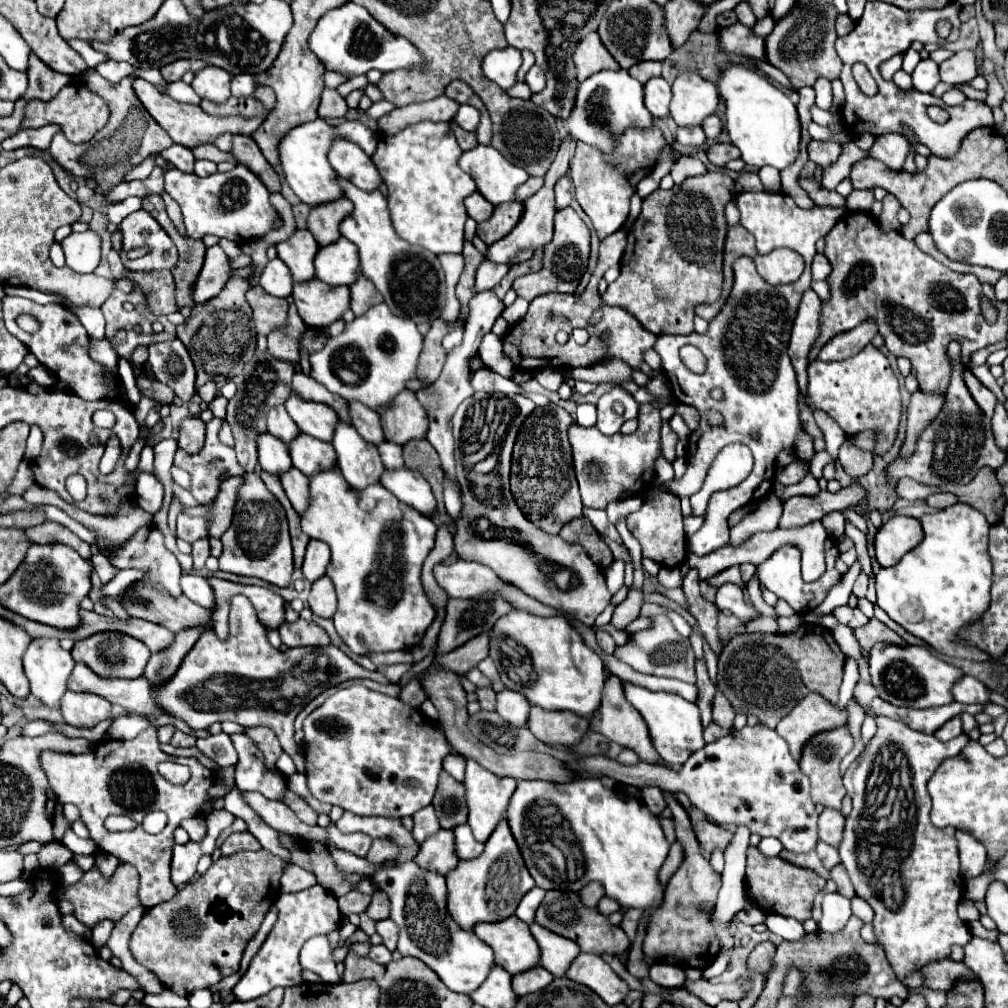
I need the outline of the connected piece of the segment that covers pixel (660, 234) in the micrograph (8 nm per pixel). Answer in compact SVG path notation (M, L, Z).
M706 172L702 176L692 176L686 178L680 186L674 186L672 190L654 190L648 198L644 198L642 202L642 212L638 216L638 220L632 224L630 232L628 232L628 246L624 250L624 256L620 260L620 276L616 282L612 282L608 286L608 290L604 292L604 302L610 306L622 306L626 308L632 316L636 316L636 320L652 334L690 334L694 332L694 306L700 302L716 302L720 292L722 292L722 282L724 282L724 274L722 274L722 252L724 252L724 240L726 240L726 232L728 232L728 224L726 224L726 216L724 216L724 206L726 202L732 198L734 194L734 180L730 176L726 176L724 172Z

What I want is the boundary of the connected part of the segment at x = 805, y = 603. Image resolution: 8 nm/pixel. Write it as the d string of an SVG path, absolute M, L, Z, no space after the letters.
M828 536L828 540L826 540L826 566L828 566L826 574L820 580L816 580L812 584L806 584L802 580L802 574L800 574L800 550L796 546L782 546L770 558L766 558L766 562L762 562L762 564L756 566L756 576L758 576L758 580L760 580L760 584L764 588L768 588L770 592L774 592L778 598L786 600L800 614L800 612L808 612L808 610L814 610L816 606L820 606L822 600L826 598L828 590L836 582L840 582L842 574L834 568L834 562L836 562L838 556L840 556L840 550L836 546L836 540L832 536Z

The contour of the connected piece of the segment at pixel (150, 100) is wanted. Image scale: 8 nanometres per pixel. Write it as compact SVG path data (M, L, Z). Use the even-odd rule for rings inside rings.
M134 80L132 88L134 88L134 94L138 96L138 100L140 100L140 102L144 104L144 108L148 110L148 114L168 132L168 136L170 136L176 144L182 144L182 146L188 146L188 148L196 148L196 146L200 146L200 144L214 142L214 138L220 136L220 134L224 134L224 132L230 132L230 134L246 134L246 136L252 134L252 132L262 124L262 120L264 120L266 114L274 108L274 102L276 102L272 88L260 86L260 88L254 90L252 98L256 98L258 102L262 102L262 106L264 106L262 114L258 114L258 116L254 116L254 118L238 118L238 116L234 116L234 118L212 118L212 116L206 114L200 106L180 104L180 102L176 102L176 100L160 94L160 92L158 92L150 82L146 82L146 80Z

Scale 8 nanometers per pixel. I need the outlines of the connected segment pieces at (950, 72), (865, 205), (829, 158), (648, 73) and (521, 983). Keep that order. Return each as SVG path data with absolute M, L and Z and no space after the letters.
M960 50L952 58L948 58L940 64L942 82L948 82L952 86L958 82L970 82L976 76L978 76L976 54L972 50Z
M854 190L854 192L846 198L848 210L870 210L872 202L874 202L872 190Z
M810 140L808 144L808 158L822 168L836 162L838 156L840 156L840 142L836 140Z
M638 62L638 64L632 66L628 72L630 72L632 78L640 80L642 84L646 84L650 78L660 76L660 68L662 68L660 62Z
M534 966L526 972L520 972L520 974L512 976L512 988L518 996L526 996L530 992L546 988L552 980L554 980L554 976L548 970L544 970L542 966Z

